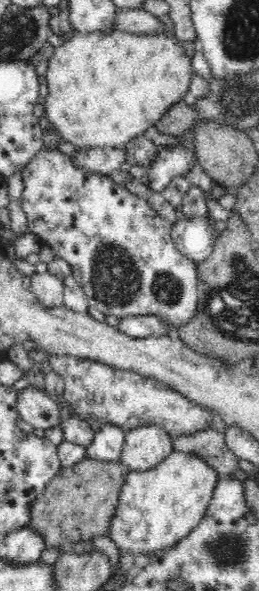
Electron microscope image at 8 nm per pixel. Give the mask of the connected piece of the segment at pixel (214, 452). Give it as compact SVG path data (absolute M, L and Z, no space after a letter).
M212 427L194 435L182 435L173 439L173 451L197 455L212 466L219 475L231 475L238 467L238 457L225 444L224 434Z

